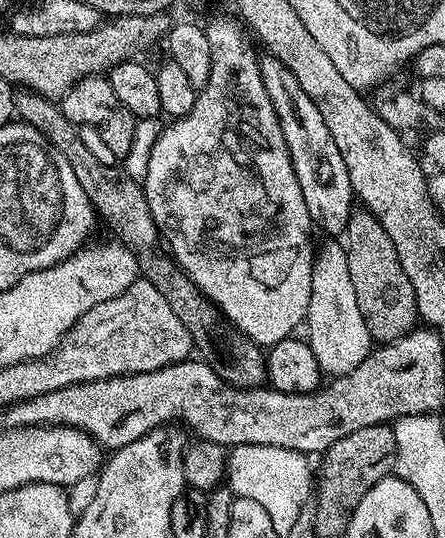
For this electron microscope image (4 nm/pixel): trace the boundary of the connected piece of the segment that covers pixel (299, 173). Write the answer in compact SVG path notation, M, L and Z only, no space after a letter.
M265 54L260 59L260 72L276 116L280 118L282 133L290 149L298 185L302 185L302 197L310 217L332 234L329 236L343 236L348 229L348 217L354 210L354 185L342 161L342 153L338 153L338 145L334 145L334 137L330 137L330 129L326 129L326 121L322 121L322 113L318 113L318 105L306 97L294 73L290 73L290 69L286 69L286 65L273 55Z

